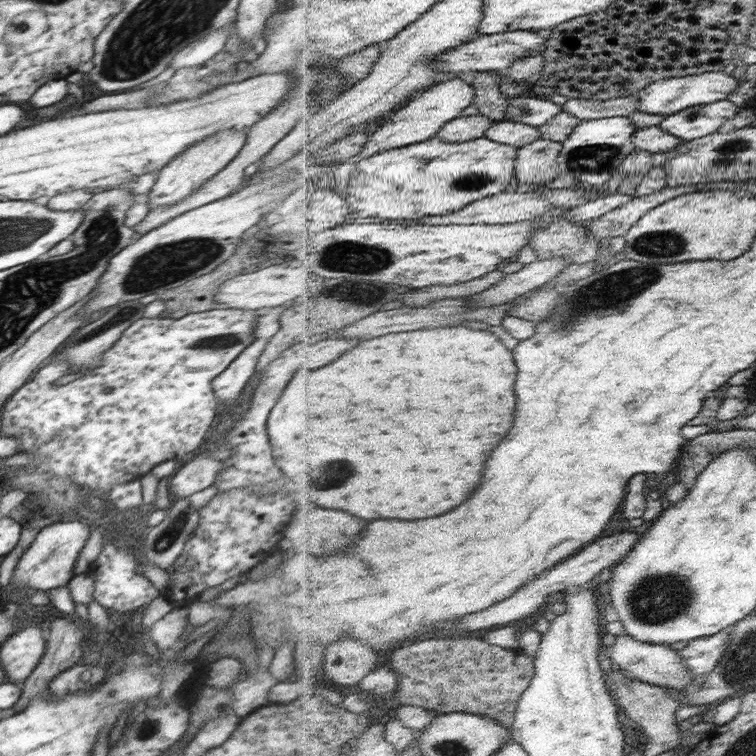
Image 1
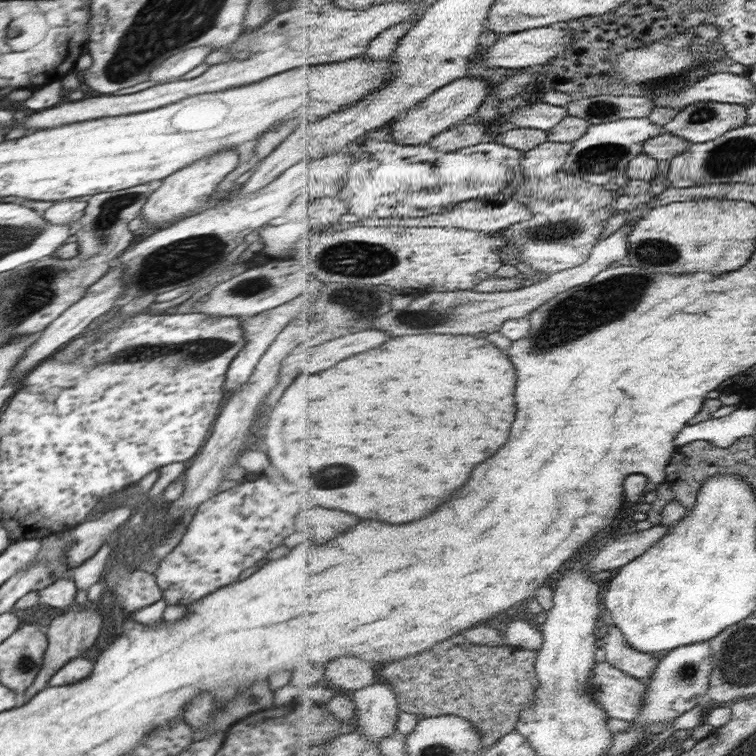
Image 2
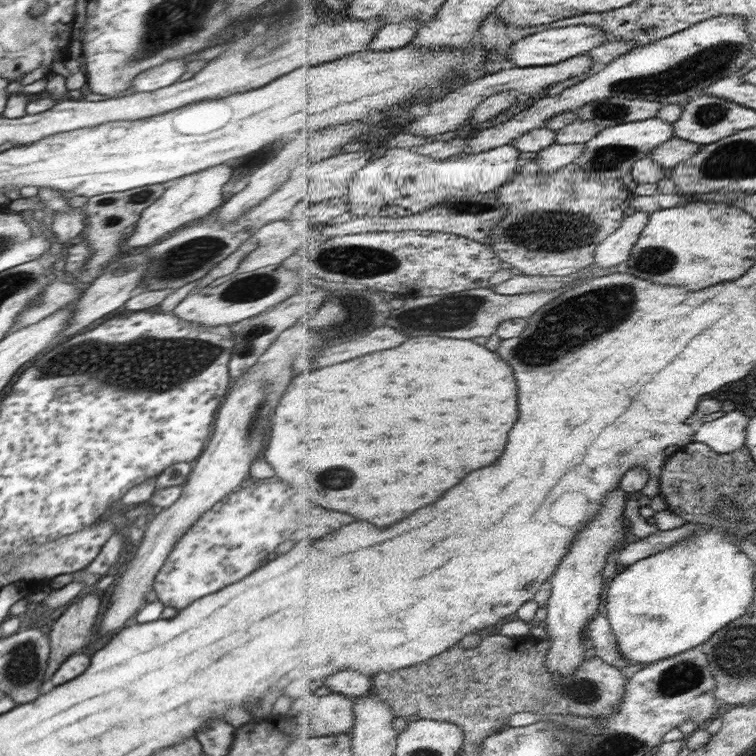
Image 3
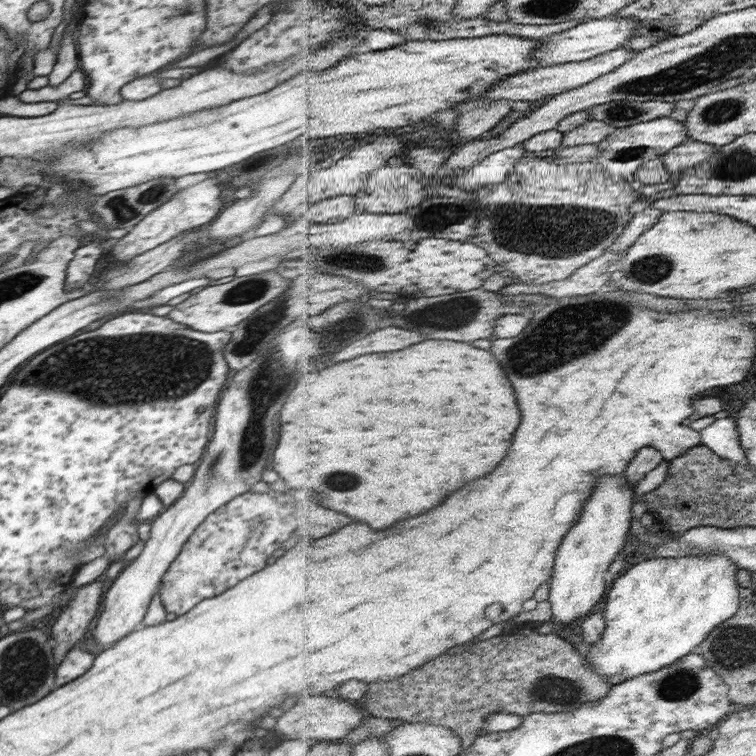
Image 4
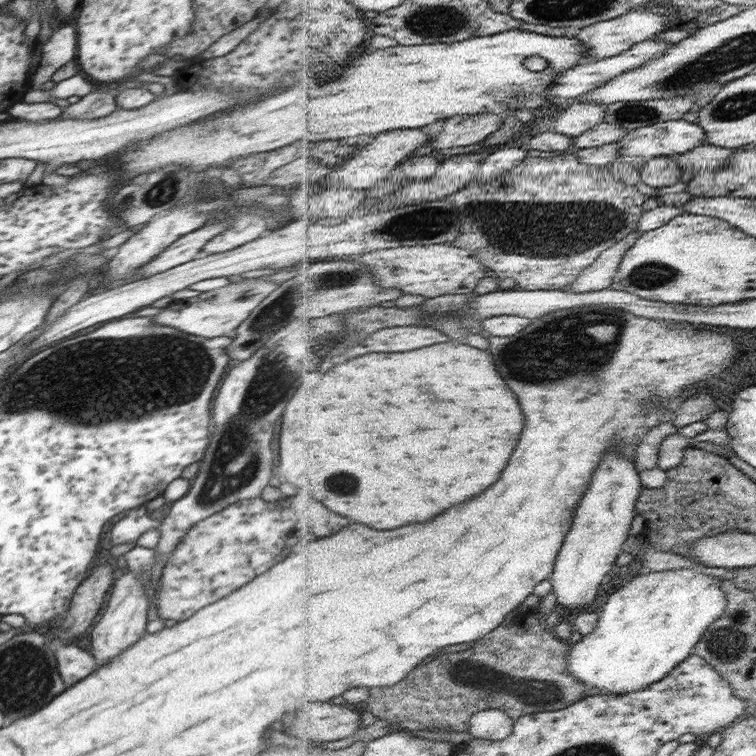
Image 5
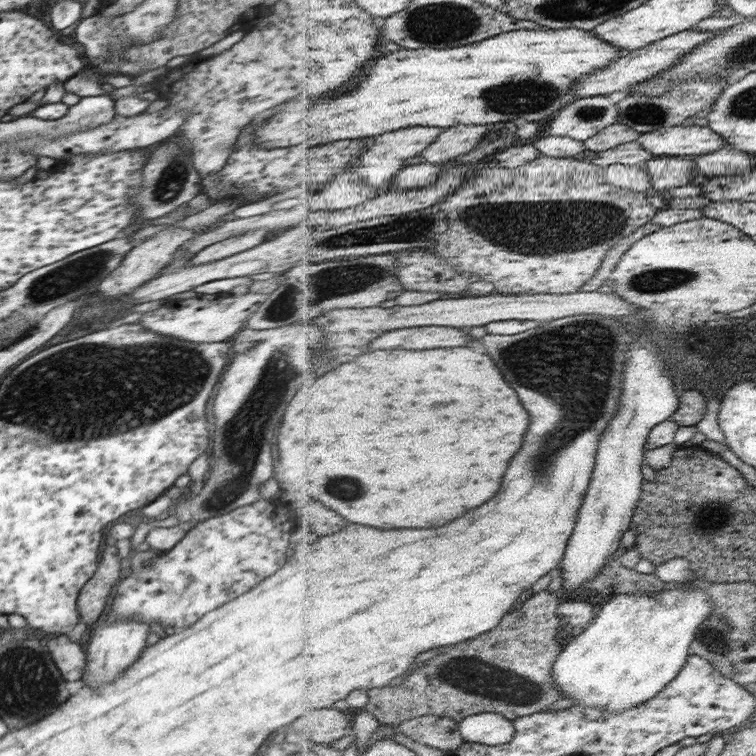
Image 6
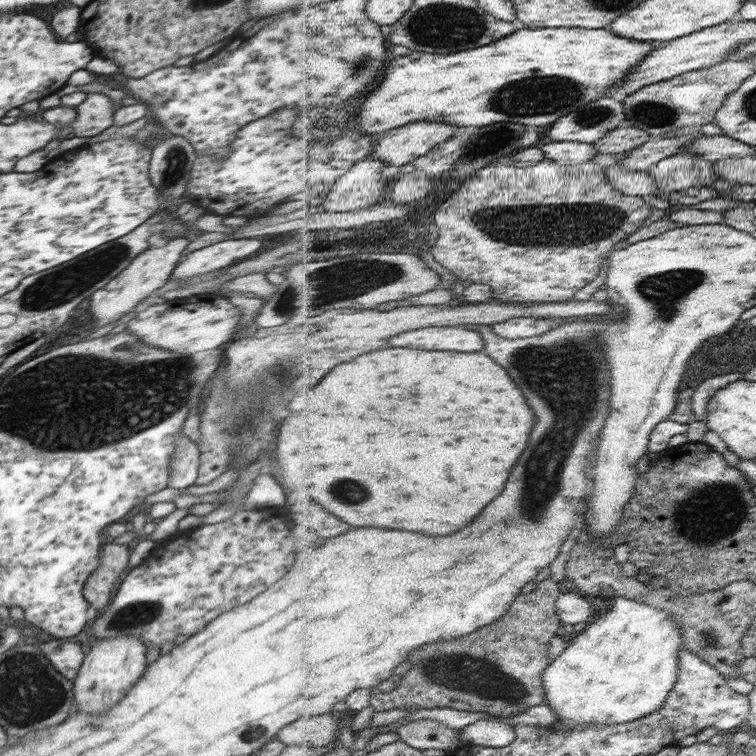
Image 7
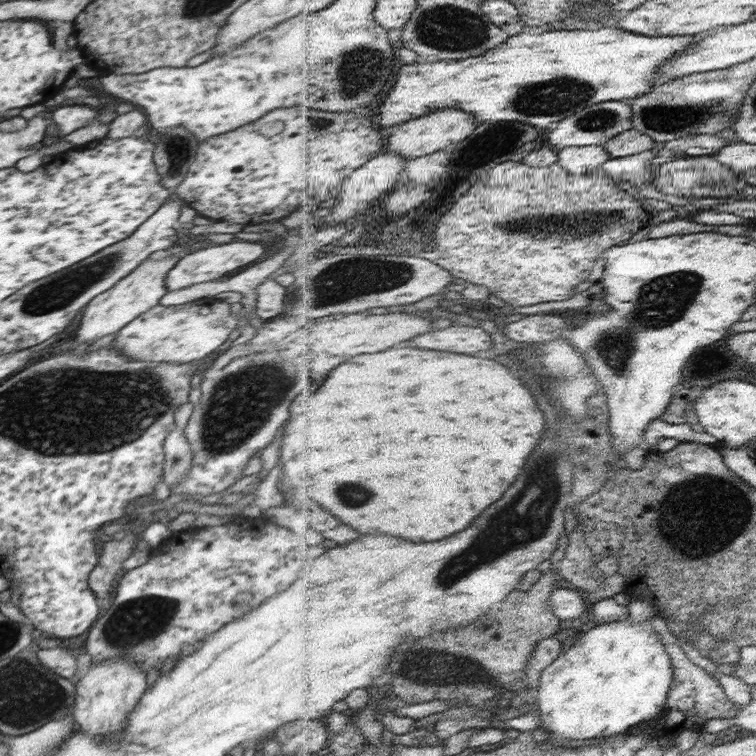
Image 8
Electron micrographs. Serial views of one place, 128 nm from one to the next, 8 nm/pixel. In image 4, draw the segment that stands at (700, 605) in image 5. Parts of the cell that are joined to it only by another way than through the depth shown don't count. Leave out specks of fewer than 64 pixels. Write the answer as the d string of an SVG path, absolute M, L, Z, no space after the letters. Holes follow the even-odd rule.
M704 553L690 557L656 557L654 559L634 560L632 568L621 573L609 592L606 635L603 642L592 646L589 660L599 674L626 677L627 680L639 678L644 674L659 672L684 659L697 650L710 637L710 634L736 616L742 606L742 583L740 583L740 563L724 553Z

